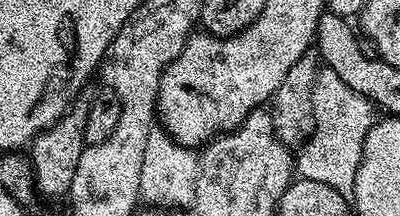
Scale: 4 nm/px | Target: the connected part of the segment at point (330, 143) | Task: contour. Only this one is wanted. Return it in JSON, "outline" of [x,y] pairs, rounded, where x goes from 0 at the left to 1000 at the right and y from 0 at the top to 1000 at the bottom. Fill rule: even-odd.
{"outline":[[[808,306],[790,356],[795,407],[795,546],[785,556],[785,606],[773,653],[743,704],[740,792],[753,824],[785,810],[780,838],[830,856],[853,903],[875,912],[885,894],[890,782],[905,741],[905,676],[920,597],[940,565],[940,500],[900,431],[870,412],[860,375],[830,319]]]}

